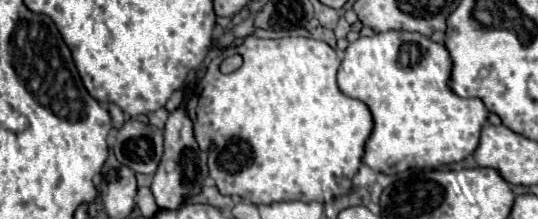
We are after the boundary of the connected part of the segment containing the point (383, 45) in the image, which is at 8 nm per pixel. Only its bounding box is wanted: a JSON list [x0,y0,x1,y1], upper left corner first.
[338,30,488,174]

